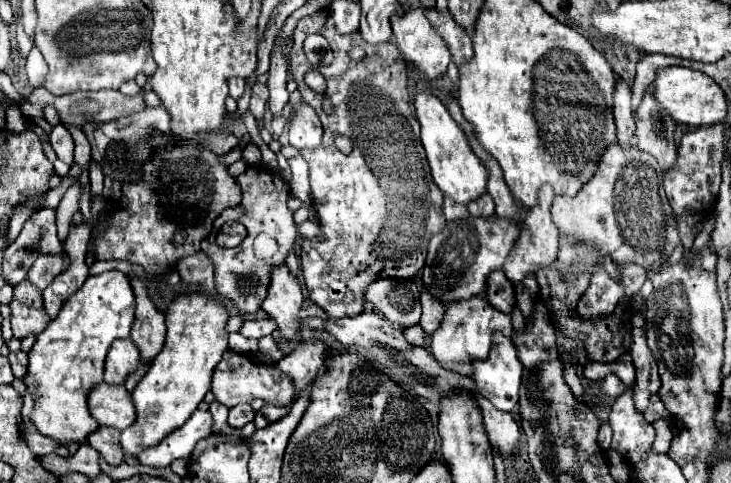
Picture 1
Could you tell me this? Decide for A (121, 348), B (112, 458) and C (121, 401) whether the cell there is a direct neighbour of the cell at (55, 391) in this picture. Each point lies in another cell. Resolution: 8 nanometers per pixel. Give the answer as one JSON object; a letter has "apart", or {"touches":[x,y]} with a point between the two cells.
{"A":{"touches":[108,351]},"B":{"touches":[90,433]},"C":{"touches":[87,404]}}

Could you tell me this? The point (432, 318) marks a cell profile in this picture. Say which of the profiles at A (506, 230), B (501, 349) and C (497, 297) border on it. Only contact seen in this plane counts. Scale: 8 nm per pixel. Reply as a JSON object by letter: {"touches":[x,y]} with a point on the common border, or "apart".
{"A":{"touches":[434,297]},"B":"apart","C":"apart"}

